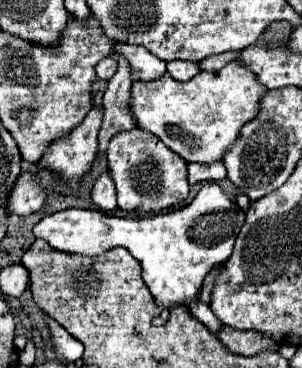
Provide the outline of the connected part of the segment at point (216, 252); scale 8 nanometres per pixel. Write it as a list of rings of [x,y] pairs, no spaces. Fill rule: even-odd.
[[[212,183],[204,185],[196,199],[168,213],[152,217],[116,217],[92,209],[64,209],[52,215],[46,215],[40,223],[34,225],[34,237],[44,239],[50,247],[66,253],[78,255],[100,255],[104,249],[124,247],[134,259],[142,265],[142,279],[154,299],[166,309],[174,303],[190,303],[192,315],[202,321],[212,333],[220,329],[220,321],[210,311],[206,303],[198,303],[196,295],[200,293],[204,277],[212,267],[222,265],[234,249],[238,231],[244,225],[244,211],[222,193],[222,189]]]

